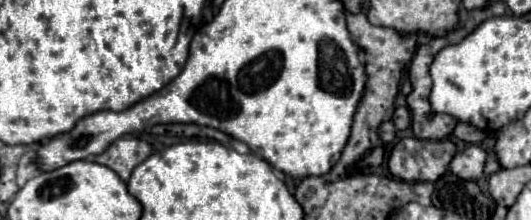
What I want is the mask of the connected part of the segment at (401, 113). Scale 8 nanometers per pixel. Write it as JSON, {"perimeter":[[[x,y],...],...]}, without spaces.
{"perimeter":[[[398,107],[398,109],[394,111],[392,121],[394,121],[396,129],[400,129],[400,131],[408,129],[408,127],[410,127],[410,111],[408,111],[408,107]]]}

